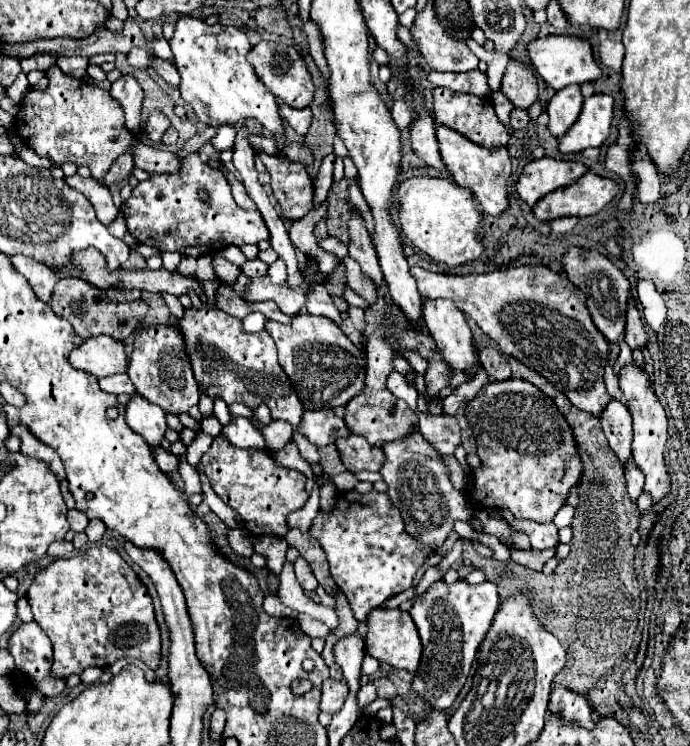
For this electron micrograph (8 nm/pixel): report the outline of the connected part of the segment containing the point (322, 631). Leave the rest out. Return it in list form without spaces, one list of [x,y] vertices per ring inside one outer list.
[[[298,614],[298,624],[302,628],[302,632],[310,638],[314,636],[328,636],[330,630],[322,624],[322,622],[316,622],[316,620],[310,620],[306,614]]]

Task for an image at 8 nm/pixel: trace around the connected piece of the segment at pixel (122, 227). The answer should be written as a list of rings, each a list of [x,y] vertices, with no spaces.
[[[122,208],[118,210],[118,216],[114,218],[114,222],[108,224],[108,232],[110,232],[112,236],[116,236],[116,238],[124,238],[124,234],[128,232],[128,230],[126,230],[126,218],[124,218]]]

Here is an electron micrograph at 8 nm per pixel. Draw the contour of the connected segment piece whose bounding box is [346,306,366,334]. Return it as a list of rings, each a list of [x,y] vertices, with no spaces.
[[[348,306],[348,318],[354,322],[354,326],[356,326],[356,330],[362,334],[362,328],[364,328],[364,312],[360,310],[360,308],[356,308],[356,306]]]

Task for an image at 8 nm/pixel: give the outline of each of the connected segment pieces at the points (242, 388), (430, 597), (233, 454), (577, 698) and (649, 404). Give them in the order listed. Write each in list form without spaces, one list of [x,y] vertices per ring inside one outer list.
[[[210,304],[202,308],[184,308],[184,316],[176,320],[176,326],[182,332],[184,350],[192,364],[194,378],[204,394],[212,400],[222,398],[228,406],[240,402],[252,410],[266,404],[274,420],[286,420],[292,426],[300,424],[304,414],[302,402],[298,400],[290,378],[280,368],[274,340],[266,330],[248,334],[242,328],[240,318],[234,318]]]
[[[464,578],[456,580],[454,584],[438,580],[424,594],[416,596],[410,608],[410,616],[418,628],[424,652],[420,668],[412,682],[412,692],[416,696],[422,696],[428,706],[448,710],[454,704],[458,692],[462,690],[470,674],[476,650],[480,646],[482,636],[492,624],[498,604],[500,596],[498,586],[494,582],[468,584]]]
[[[216,436],[210,450],[202,456],[200,470],[206,472],[214,492],[242,516],[246,530],[254,536],[286,536],[288,514],[300,510],[308,500],[306,476],[302,472],[278,466],[270,452],[234,448],[222,436]]]
[[[554,686],[552,694],[550,694],[550,704],[548,704],[550,712],[558,712],[564,716],[564,720],[568,722],[578,722],[584,728],[592,728],[592,708],[586,700],[586,696],[572,692],[566,686]]]
[[[636,362],[626,364],[620,372],[618,372],[618,382],[620,382],[620,390],[628,400],[628,412],[632,416],[634,422],[634,440],[632,440],[632,456],[638,464],[638,468],[644,472],[646,476],[646,484],[644,490],[648,490],[652,494],[652,500],[658,502],[662,496],[668,494],[670,488],[670,480],[668,480],[668,472],[666,472],[666,464],[664,464],[664,444],[666,444],[666,428],[668,428],[668,420],[666,420],[666,412],[662,408],[662,404],[658,402],[652,386],[650,386],[650,378],[644,366],[638,366]]]

